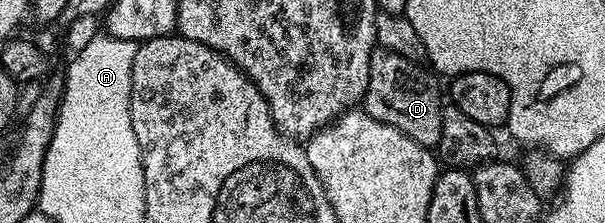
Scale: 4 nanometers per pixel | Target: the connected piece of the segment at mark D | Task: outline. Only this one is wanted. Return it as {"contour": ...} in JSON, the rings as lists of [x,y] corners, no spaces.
{"contour":[[[378,47],[370,58],[364,110],[376,117],[376,121],[392,125],[400,133],[412,137],[412,141],[416,141],[421,147],[437,148],[444,106],[444,91],[443,88],[442,91],[438,88],[438,82],[439,76],[421,62],[405,59],[400,53]]]}

